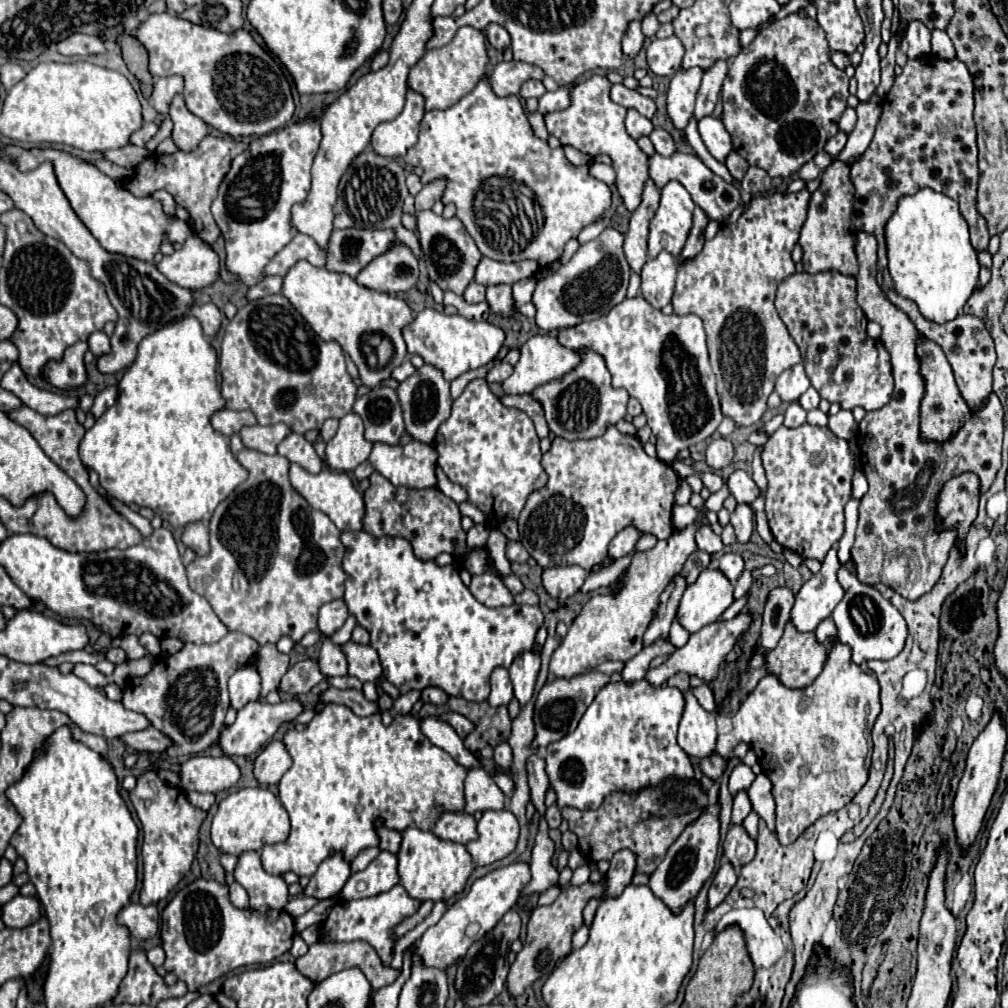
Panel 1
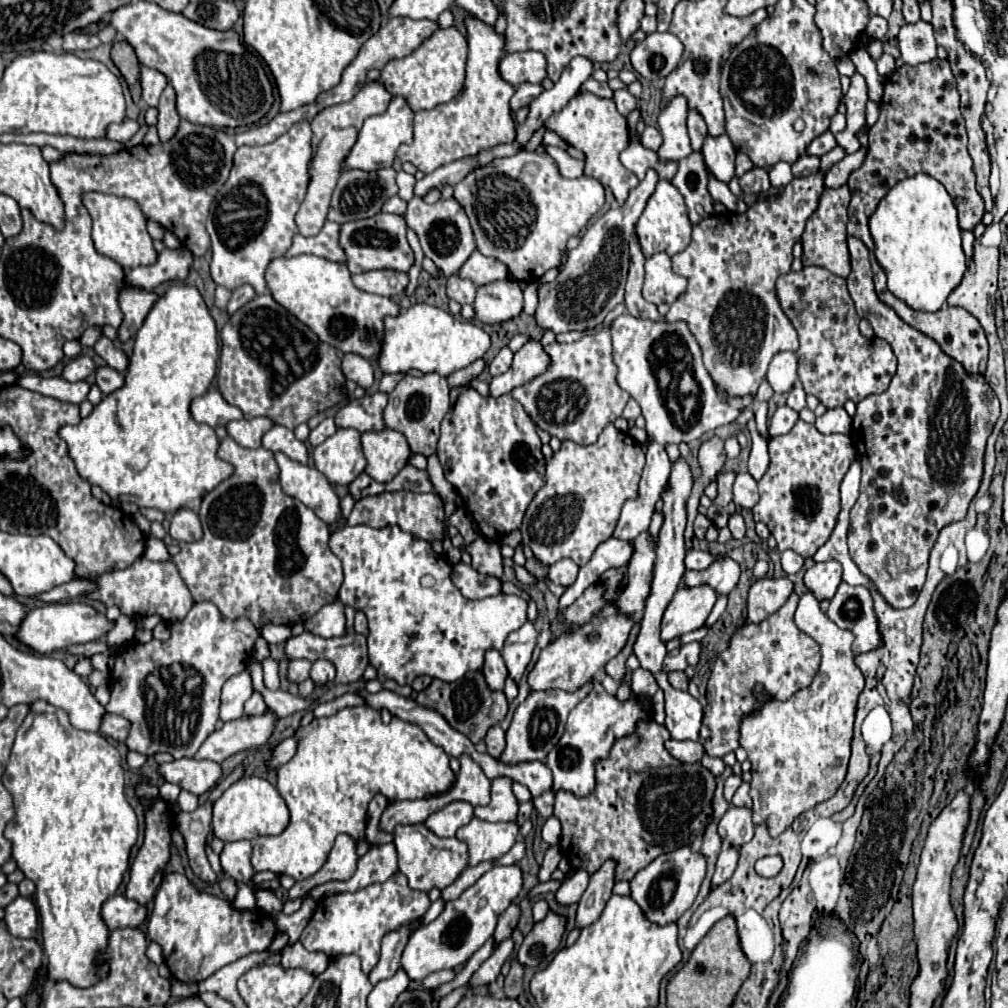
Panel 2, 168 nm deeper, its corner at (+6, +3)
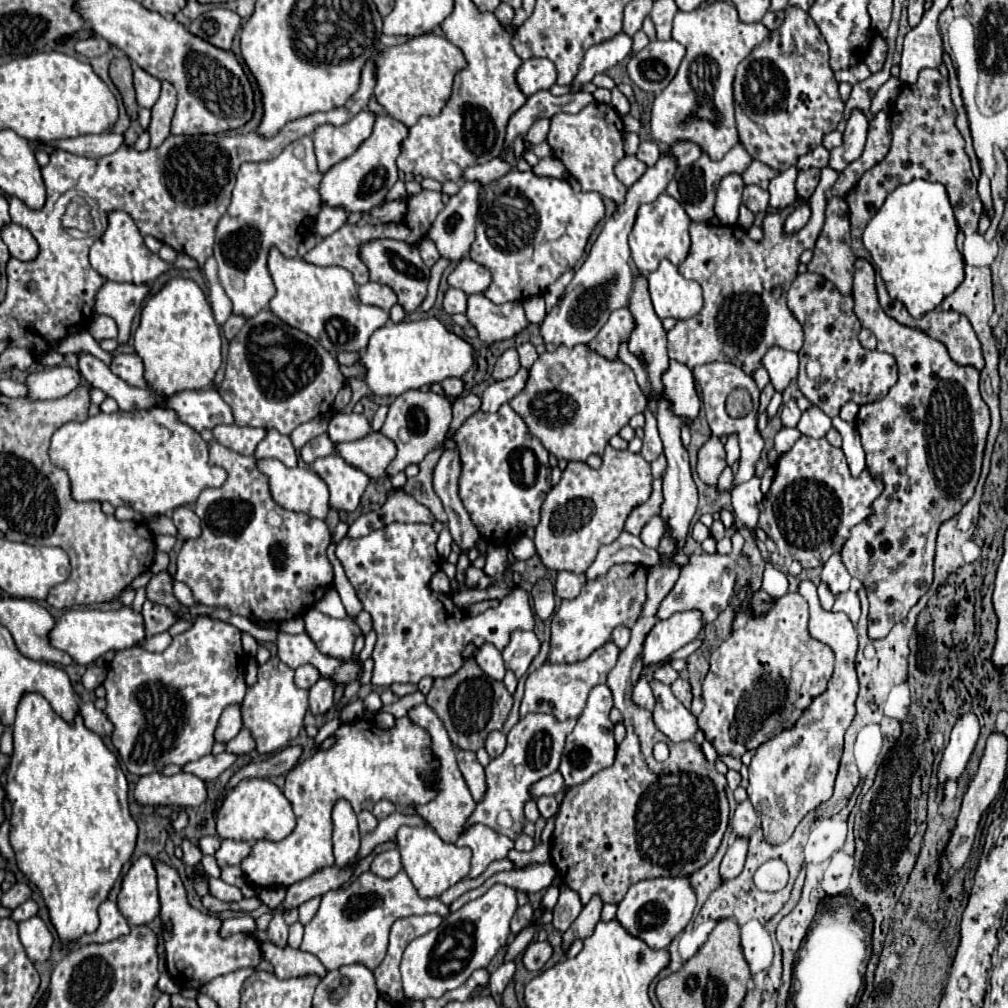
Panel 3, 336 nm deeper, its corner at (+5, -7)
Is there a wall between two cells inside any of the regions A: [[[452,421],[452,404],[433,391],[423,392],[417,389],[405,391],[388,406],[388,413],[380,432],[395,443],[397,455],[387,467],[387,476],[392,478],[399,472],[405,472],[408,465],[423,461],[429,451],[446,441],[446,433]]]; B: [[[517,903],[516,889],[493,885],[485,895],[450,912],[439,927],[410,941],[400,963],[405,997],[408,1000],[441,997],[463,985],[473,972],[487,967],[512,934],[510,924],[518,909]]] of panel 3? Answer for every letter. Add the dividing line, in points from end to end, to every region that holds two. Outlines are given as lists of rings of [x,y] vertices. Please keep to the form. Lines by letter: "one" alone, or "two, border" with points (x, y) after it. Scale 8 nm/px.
A: one
B: one

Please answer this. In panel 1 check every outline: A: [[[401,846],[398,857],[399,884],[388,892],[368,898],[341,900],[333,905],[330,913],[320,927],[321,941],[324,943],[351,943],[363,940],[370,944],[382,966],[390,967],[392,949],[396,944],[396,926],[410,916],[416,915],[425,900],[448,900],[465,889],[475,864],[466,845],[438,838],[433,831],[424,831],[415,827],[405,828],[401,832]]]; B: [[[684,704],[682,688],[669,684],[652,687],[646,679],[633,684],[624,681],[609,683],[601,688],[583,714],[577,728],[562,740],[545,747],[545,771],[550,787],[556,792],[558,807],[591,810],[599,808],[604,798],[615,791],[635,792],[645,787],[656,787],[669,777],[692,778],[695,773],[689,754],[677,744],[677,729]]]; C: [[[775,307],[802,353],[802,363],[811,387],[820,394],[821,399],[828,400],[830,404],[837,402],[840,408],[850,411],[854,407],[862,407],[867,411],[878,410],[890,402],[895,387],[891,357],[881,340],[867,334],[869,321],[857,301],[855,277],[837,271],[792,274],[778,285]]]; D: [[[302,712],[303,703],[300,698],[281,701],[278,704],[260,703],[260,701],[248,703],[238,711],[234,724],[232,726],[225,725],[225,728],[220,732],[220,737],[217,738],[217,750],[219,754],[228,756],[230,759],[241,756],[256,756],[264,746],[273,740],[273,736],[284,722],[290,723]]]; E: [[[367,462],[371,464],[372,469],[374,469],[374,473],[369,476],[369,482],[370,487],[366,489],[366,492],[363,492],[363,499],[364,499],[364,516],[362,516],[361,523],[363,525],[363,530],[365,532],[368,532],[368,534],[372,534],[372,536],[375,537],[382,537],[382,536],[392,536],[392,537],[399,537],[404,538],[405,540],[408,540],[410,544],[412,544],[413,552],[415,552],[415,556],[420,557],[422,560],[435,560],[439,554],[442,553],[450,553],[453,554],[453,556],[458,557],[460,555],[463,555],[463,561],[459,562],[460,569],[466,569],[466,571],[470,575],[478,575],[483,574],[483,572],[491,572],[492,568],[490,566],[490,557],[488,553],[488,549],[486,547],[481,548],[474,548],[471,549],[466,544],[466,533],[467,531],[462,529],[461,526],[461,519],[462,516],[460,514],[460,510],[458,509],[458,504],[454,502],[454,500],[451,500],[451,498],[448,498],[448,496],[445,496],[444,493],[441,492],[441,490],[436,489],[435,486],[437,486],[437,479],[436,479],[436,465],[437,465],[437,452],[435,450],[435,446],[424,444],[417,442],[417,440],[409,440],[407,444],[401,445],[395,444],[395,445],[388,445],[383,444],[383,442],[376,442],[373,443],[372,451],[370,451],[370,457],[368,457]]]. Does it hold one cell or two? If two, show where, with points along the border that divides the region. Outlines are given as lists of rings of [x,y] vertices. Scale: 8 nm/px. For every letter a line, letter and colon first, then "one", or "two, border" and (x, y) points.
A: two, border (399, 884), (410, 895), (422, 901)
B: one
C: one
D: one
E: two, border (374, 471), (379, 472), (395, 485), (406, 485), (416, 488), (434, 487)

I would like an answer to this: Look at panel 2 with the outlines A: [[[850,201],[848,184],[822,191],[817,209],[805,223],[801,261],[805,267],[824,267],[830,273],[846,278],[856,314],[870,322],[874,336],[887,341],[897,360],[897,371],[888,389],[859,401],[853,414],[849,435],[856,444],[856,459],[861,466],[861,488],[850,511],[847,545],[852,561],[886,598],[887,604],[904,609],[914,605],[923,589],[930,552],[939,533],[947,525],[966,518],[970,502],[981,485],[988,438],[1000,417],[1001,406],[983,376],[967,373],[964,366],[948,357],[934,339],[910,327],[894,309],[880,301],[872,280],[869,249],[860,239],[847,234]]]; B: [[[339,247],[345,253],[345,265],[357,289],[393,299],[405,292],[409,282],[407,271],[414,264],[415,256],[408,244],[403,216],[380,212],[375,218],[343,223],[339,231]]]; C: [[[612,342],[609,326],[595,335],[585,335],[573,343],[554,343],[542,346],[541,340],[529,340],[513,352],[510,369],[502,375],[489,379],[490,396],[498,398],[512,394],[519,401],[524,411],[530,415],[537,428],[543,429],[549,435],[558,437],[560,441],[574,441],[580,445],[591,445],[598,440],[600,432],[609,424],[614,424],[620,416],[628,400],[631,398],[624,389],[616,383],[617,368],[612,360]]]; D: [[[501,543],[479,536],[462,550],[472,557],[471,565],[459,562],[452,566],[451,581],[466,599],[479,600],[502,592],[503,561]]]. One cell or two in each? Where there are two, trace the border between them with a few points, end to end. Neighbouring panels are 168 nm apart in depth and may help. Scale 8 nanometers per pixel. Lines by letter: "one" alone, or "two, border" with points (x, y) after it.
A: two, border (848, 235), (846, 237), (846, 246), (850, 258), (850, 272), (846, 278)
B: two, border (406, 272), (396, 271), (393, 268), (380, 268), (352, 274)
C: two, border (544, 346), (543, 349), (550, 358), (548, 368), (528, 382), (516, 386), (511, 393)
D: two, border (470, 566), (480, 573), (493, 575), (499, 579)

